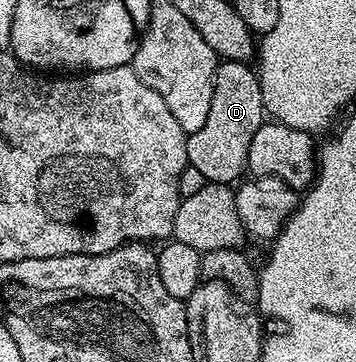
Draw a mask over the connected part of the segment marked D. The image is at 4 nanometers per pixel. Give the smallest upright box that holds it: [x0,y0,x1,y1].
[188,59,266,185]

